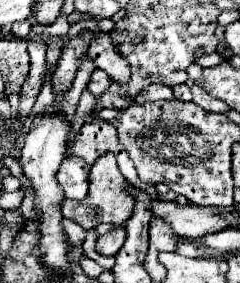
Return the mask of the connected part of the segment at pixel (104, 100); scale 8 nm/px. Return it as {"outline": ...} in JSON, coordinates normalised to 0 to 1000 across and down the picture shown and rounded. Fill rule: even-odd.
{"outline":[[[479,286],[446,314],[446,329],[421,336],[413,350],[421,350],[421,371],[429,378],[488,378],[488,385],[521,385],[529,378],[529,357],[504,343],[504,300],[488,300]]]}

